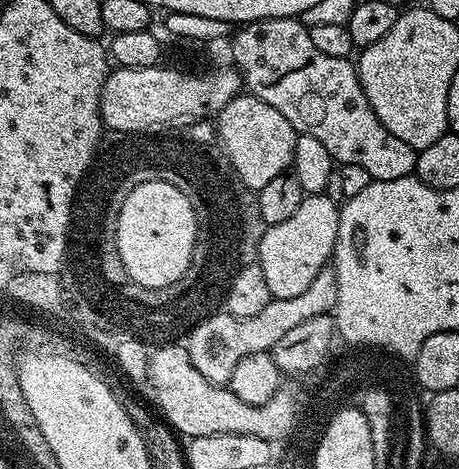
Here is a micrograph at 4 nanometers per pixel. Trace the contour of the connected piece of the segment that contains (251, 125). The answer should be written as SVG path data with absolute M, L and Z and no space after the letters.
M251 93L235 95L221 109L214 119L214 131L217 136L220 134L218 143L223 154L235 160L240 170L239 182L253 193L258 193L269 181L274 181L274 177L285 174L292 166L298 132L286 117L282 117L282 113L278 113L278 109L274 109L274 105L266 105L266 101Z

